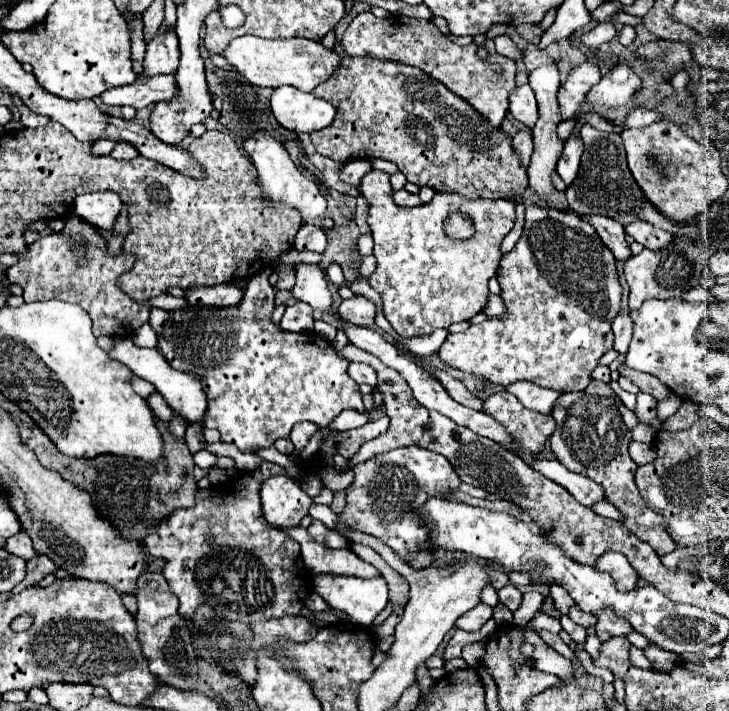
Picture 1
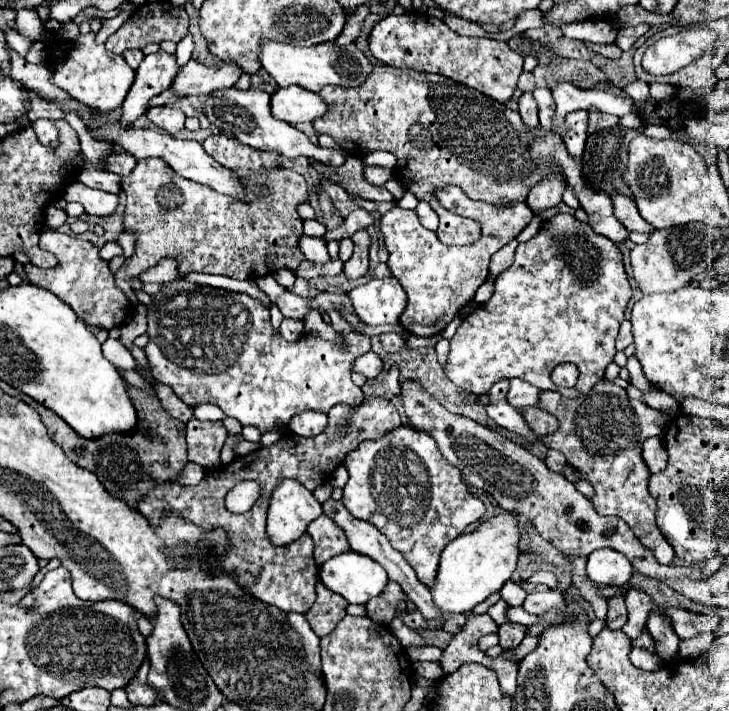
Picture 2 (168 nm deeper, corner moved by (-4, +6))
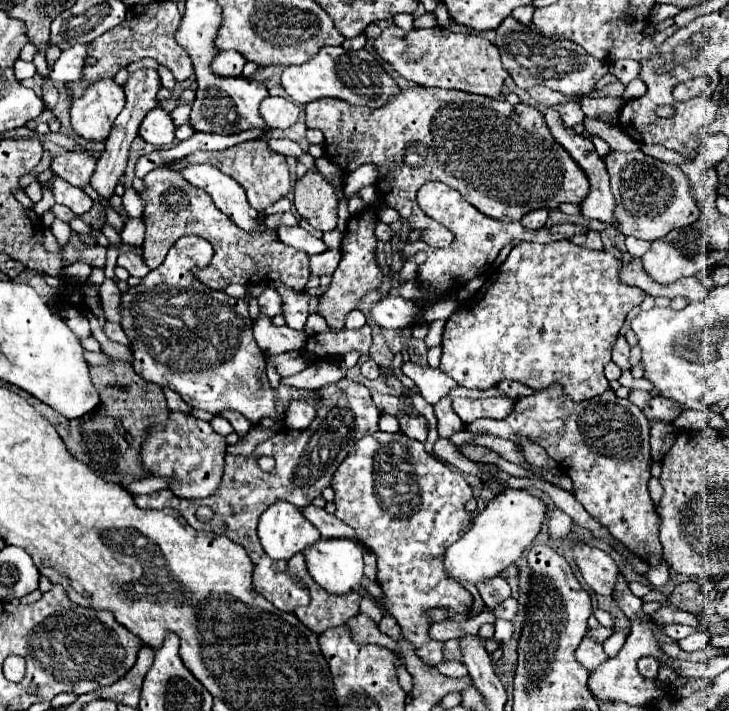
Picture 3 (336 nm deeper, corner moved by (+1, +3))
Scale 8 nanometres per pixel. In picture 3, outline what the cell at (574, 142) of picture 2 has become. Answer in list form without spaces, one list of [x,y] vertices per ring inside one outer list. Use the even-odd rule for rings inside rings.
[[[566,102],[566,104],[558,104],[556,110],[560,112],[562,120],[564,120],[564,126],[568,130],[572,130],[576,124],[580,124],[584,120],[584,112],[580,108],[578,102]]]

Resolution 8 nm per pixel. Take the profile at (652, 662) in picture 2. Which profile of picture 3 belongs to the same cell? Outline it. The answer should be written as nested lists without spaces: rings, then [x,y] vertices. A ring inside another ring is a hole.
[[[640,658],[638,660],[638,670],[644,678],[654,680],[658,676],[658,668],[660,668],[660,664],[656,662],[656,658]]]

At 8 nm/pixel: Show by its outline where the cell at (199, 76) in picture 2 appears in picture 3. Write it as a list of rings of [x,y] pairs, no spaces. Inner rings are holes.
[[[228,50],[228,52],[220,52],[218,56],[214,56],[212,72],[222,78],[236,78],[242,74],[244,64],[246,64],[246,60],[238,52]]]

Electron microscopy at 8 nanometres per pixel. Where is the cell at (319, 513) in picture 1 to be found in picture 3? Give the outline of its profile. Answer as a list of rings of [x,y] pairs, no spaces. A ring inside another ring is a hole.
[[[504,490],[474,518],[470,530],[466,530],[466,534],[460,540],[446,548],[446,574],[460,586],[464,586],[466,582],[478,586],[480,582],[498,576],[502,570],[514,564],[524,552],[524,548],[536,538],[544,514],[546,504],[540,498],[532,496],[526,490]]]

